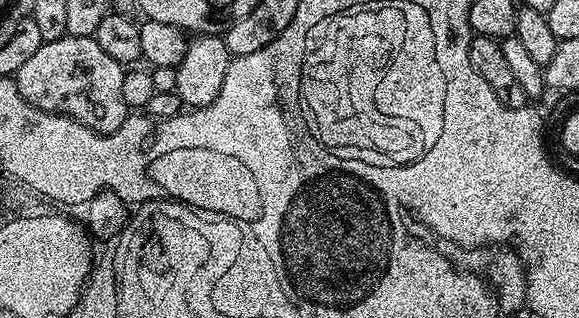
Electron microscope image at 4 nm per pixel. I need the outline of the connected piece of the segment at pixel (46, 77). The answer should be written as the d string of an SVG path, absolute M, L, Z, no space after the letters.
M65 36L55 41L43 41L42 46L34 52L20 67L16 74L20 95L32 107L49 113L60 113L88 127L93 133L115 133L125 122L128 110L124 103L124 66L112 55L100 47L94 37Z

